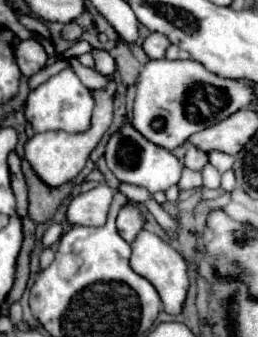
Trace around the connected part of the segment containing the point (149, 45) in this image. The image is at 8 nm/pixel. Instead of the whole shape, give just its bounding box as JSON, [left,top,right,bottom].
[142,33,170,59]

